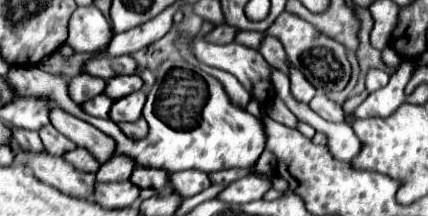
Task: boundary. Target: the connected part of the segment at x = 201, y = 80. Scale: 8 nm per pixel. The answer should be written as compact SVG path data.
M183 58L165 60L155 74L155 84L142 110L142 116L151 124L143 140L131 140L115 122L91 116L89 124L115 140L115 154L129 156L137 166L165 172L247 168L255 174L255 164L263 152L263 126L259 126L259 120L247 110L233 106L219 80Z

